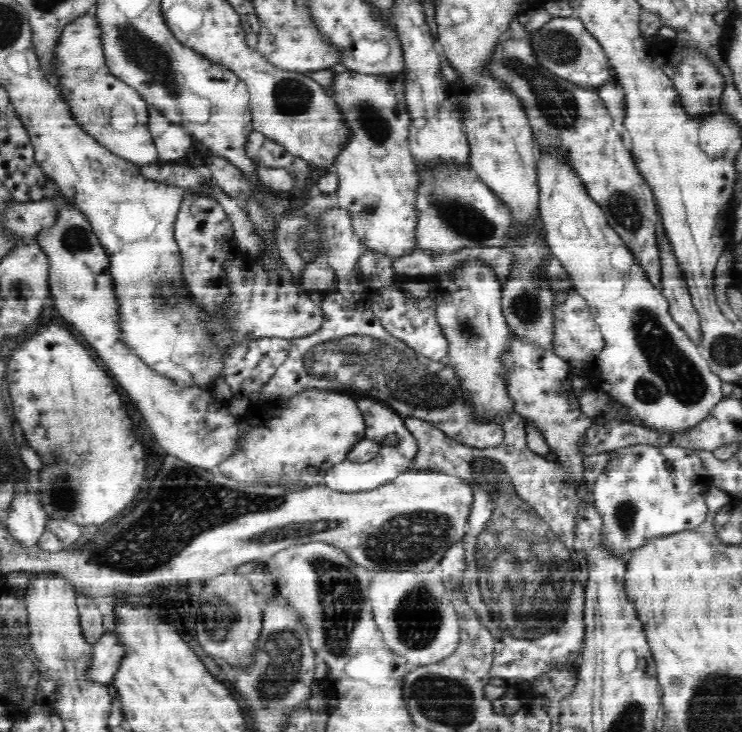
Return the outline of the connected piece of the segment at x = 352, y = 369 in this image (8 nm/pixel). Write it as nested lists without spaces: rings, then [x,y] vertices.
[[[332,196],[332,200],[334,204],[328,206],[311,223],[311,230],[315,234],[315,239],[306,239],[306,235],[302,235],[297,248],[304,263],[317,261],[318,258],[323,257],[335,274],[337,280],[336,290],[330,291],[321,303],[322,309],[326,313],[326,322],[316,334],[292,339],[293,346],[288,358],[262,386],[259,386],[249,394],[248,398],[252,404],[260,407],[261,403],[266,402],[266,400],[280,401],[288,395],[305,388],[323,388],[334,392],[350,392],[350,396],[368,396],[368,398],[374,398],[374,400],[382,400],[382,404],[390,406],[393,411],[396,411],[403,418],[416,417],[431,422],[445,436],[449,436],[456,442],[465,443],[466,446],[480,449],[500,446],[503,441],[500,421],[492,422],[492,424],[475,424],[475,422],[471,422],[451,368],[446,368],[445,363],[416,356],[403,342],[394,338],[382,326],[376,314],[371,311],[368,302],[371,299],[372,292],[368,291],[364,286],[360,286],[355,280],[356,258],[361,252],[366,250],[354,236],[351,229],[350,214],[344,208],[340,208],[335,204],[335,196]]]

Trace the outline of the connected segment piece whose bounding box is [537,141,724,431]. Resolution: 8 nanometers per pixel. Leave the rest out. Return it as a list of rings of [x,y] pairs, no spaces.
[[[554,141],[549,143],[546,150],[538,152],[537,156],[537,183],[539,186],[540,203],[541,203],[541,223],[546,231],[546,240],[550,245],[551,254],[560,259],[560,262],[570,273],[572,281],[574,281],[574,288],[576,292],[587,300],[590,305],[594,320],[600,326],[602,336],[605,342],[603,350],[599,354],[599,358],[596,360],[596,365],[600,368],[601,389],[608,394],[608,396],[622,405],[626,405],[630,408],[632,414],[632,420],[639,424],[646,425],[650,428],[656,428],[658,431],[679,431],[682,429],[690,428],[695,424],[698,424],[703,418],[708,416],[708,413],[720,402],[724,396],[721,393],[721,386],[723,382],[711,371],[708,363],[704,360],[701,354],[699,344],[690,338],[688,331],[678,324],[678,321],[674,320],[674,317],[670,314],[670,301],[664,296],[663,290],[660,286],[654,286],[648,279],[645,270],[640,263],[636,263],[636,260],[630,254],[629,248],[624,243],[622,235],[612,228],[607,221],[607,215],[602,206],[598,205],[594,197],[590,195],[588,189],[586,189],[586,183],[582,181],[582,177],[578,175],[578,171],[574,169],[574,165],[570,163],[570,157],[563,148],[560,148],[560,144]]]

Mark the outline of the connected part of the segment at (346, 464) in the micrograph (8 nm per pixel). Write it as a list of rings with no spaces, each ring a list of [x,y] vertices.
[[[380,446],[372,460],[358,462],[346,459],[336,464],[326,472],[323,484],[340,492],[373,490],[406,470],[408,462],[408,452],[390,452],[390,446]]]

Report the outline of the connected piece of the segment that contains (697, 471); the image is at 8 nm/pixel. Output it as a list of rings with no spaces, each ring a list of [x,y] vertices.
[[[626,444],[626,447],[610,448],[610,451],[602,454],[605,461],[591,489],[595,500],[593,507],[601,520],[599,546],[608,558],[628,564],[633,555],[646,549],[652,540],[694,530],[706,522],[708,508],[704,503],[704,494],[711,484],[711,479],[695,449],[676,444]]]

